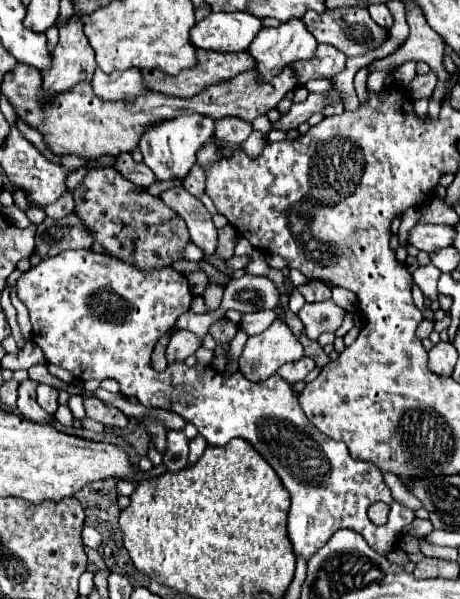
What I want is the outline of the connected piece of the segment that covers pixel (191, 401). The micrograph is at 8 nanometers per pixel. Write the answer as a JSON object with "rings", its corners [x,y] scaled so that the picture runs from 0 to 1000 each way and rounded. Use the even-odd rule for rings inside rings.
{"rings":[[[193,416],[137,419],[111,432],[93,432],[80,446],[54,452],[37,469],[37,492],[63,516],[63,533],[72,543],[67,566],[76,576],[89,579],[102,606],[146,616],[172,636],[250,633],[263,656],[276,663],[298,663],[311,679],[363,683],[420,706],[433,726],[454,743],[485,746],[507,730],[541,736],[554,753],[563,753],[563,760],[593,780],[615,813],[633,826],[628,900],[637,907],[641,927],[659,927],[663,933],[672,933],[737,883],[767,883],[785,890],[802,913],[811,913],[824,927],[841,927],[863,910],[876,880],[885,880],[902,866],[902,856],[893,850],[850,830],[850,820],[833,806],[828,786],[815,776],[767,766],[746,736],[724,736],[680,713],[680,706],[659,693],[659,683],[650,679],[646,659],[637,656],[633,643],[607,626],[589,626],[576,636],[550,639],[520,619],[485,626],[459,609],[433,606],[411,613],[402,609],[402,603],[380,603],[350,623],[328,613],[328,589],[346,563],[376,546],[376,536],[385,536],[393,523],[411,519],[420,499],[402,459],[385,456],[380,449],[354,446],[307,452],[285,439],[259,436],[237,426],[211,426]],[[815,836],[833,836],[850,846],[846,866],[828,880],[811,876],[798,863],[798,850]]]}

